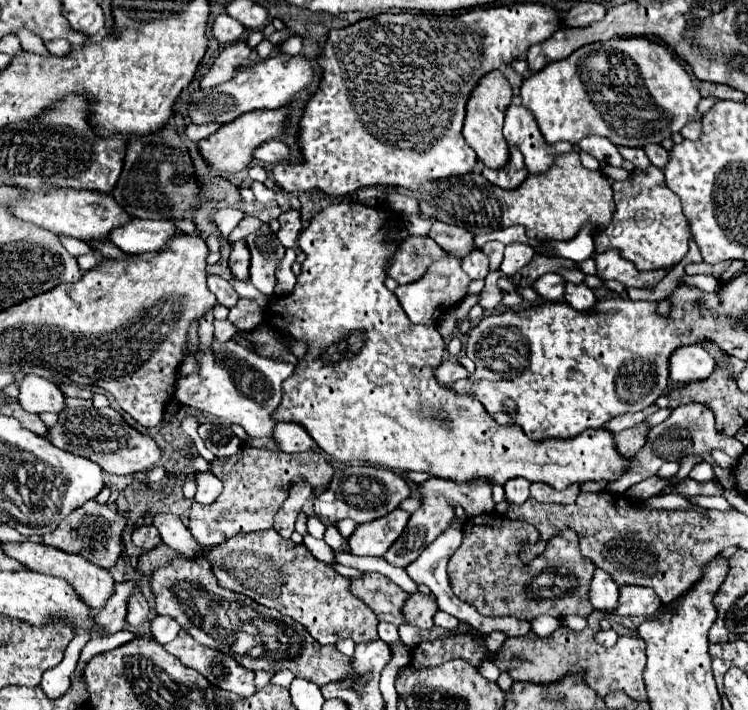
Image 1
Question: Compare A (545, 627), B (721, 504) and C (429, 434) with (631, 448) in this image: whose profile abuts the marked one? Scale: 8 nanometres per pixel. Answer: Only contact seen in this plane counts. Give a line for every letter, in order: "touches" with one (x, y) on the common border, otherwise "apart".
A: apart
B: apart
C: touches (617, 449)

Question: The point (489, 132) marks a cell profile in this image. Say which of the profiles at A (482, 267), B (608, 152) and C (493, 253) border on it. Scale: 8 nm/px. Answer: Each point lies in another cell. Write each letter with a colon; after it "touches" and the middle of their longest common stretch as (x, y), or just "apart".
A: apart
B: apart
C: apart

